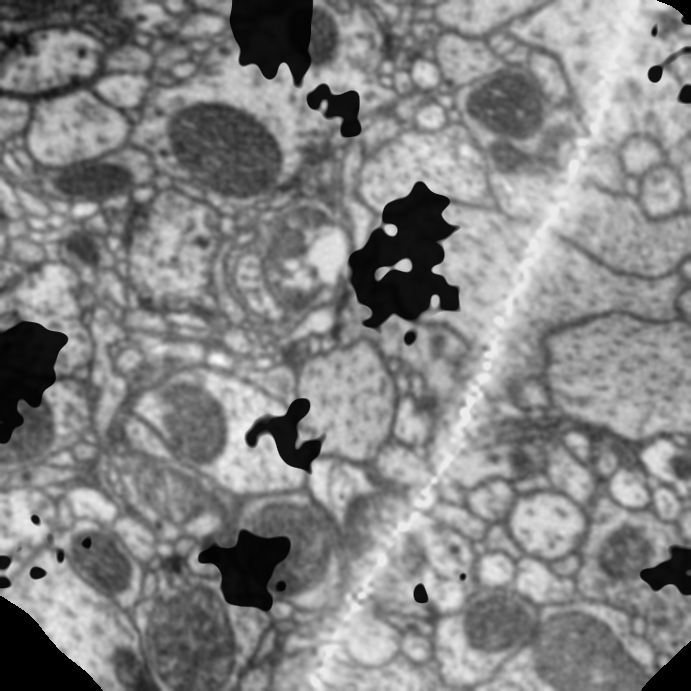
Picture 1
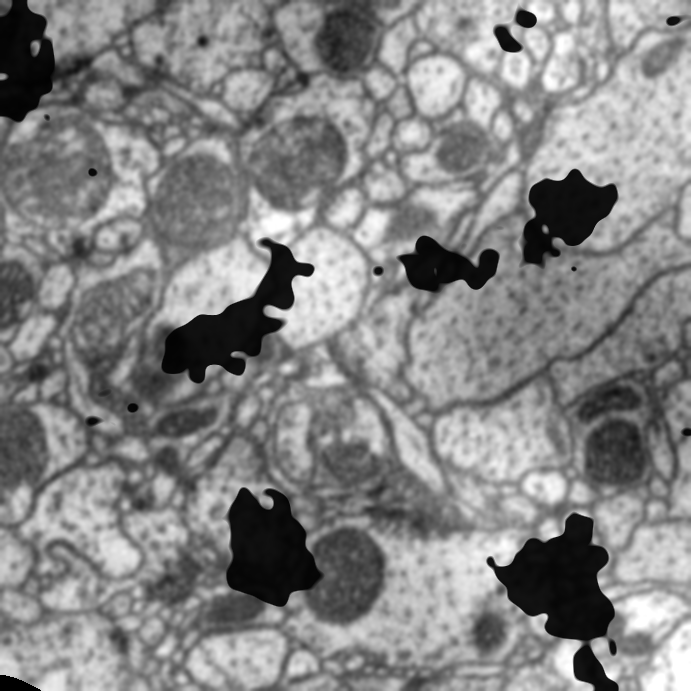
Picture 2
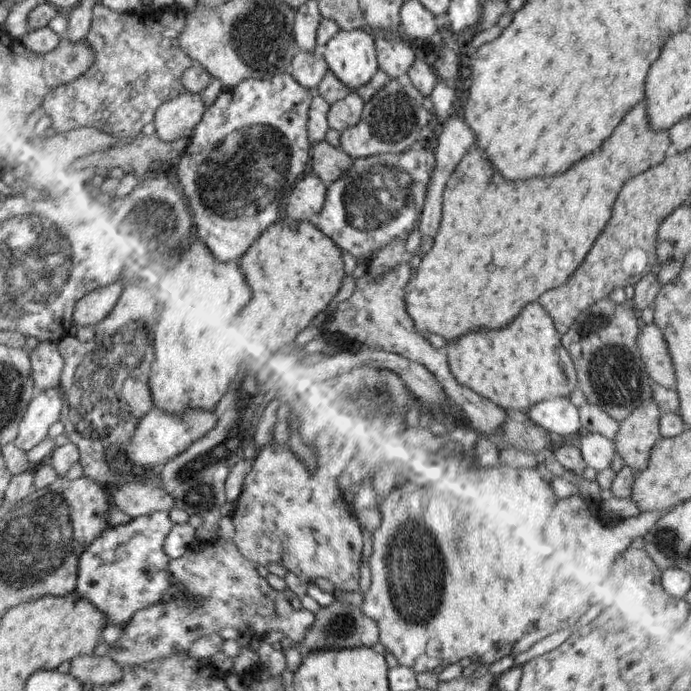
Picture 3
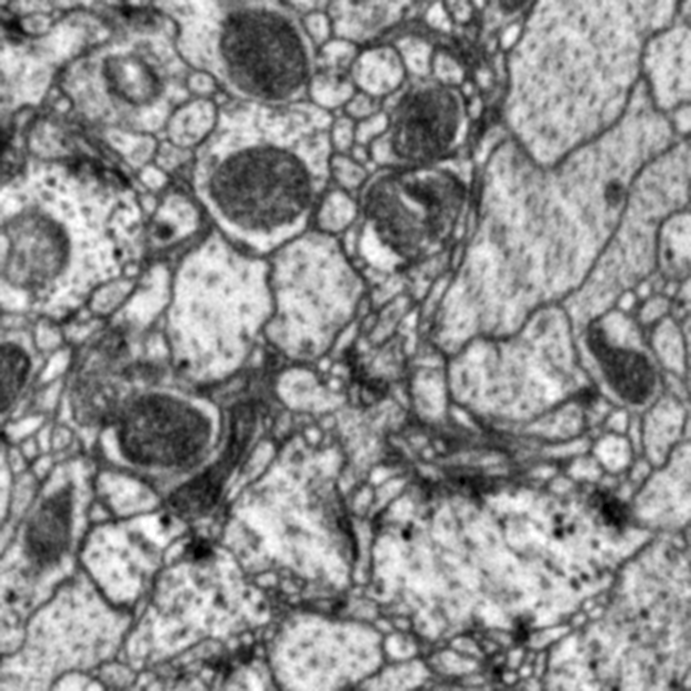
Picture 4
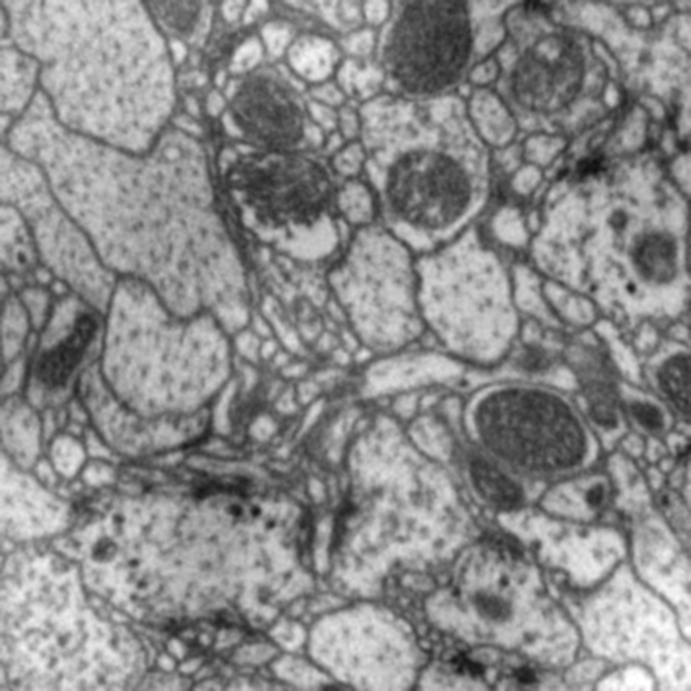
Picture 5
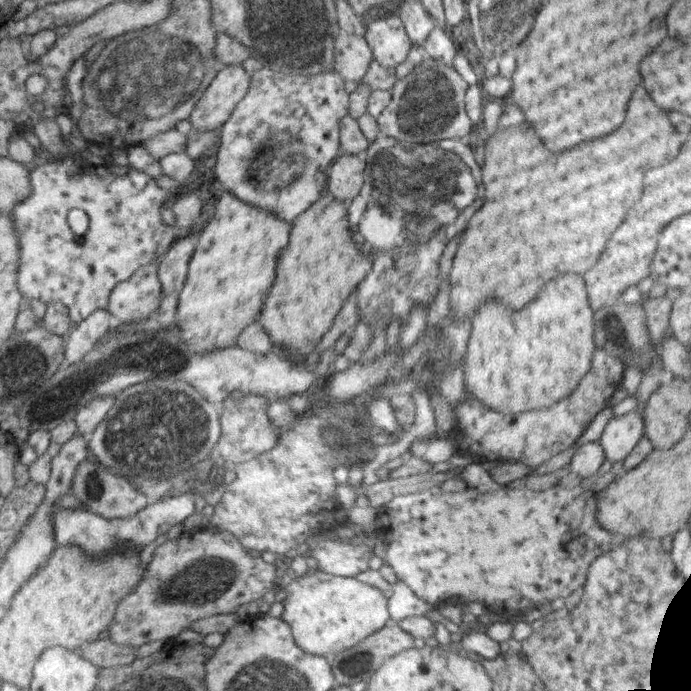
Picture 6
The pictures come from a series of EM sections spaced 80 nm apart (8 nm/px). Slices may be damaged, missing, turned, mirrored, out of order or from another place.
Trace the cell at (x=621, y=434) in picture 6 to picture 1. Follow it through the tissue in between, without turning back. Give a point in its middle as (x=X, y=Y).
(x=426, y=75)

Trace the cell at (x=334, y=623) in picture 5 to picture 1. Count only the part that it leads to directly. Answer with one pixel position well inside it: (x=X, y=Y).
(x=69, y=125)

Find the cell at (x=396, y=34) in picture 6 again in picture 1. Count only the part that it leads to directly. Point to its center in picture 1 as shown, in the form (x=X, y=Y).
(x=547, y=524)

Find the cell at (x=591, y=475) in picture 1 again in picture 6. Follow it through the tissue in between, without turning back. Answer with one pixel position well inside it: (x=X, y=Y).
(x=417, y=22)

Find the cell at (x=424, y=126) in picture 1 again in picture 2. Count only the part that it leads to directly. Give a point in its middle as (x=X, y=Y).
(x=549, y=489)

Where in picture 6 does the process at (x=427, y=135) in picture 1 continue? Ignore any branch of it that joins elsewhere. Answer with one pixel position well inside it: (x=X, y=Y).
(x=545, y=354)

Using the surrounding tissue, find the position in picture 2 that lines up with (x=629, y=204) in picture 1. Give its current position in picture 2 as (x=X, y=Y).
(x=678, y=339)

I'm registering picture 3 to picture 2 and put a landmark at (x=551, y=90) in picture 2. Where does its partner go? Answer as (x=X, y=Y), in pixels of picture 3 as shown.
(x=461, y=38)

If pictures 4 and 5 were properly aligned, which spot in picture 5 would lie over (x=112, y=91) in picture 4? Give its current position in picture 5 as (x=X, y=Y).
(x=566, y=87)

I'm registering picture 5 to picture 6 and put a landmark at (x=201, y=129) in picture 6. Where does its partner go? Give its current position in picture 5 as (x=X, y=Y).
(x=504, y=142)

